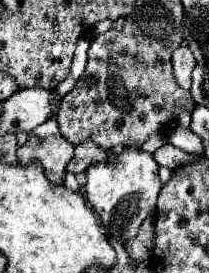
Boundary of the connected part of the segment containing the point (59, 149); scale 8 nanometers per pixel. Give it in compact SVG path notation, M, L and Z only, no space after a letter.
M29 136L29 140L17 150L17 156L23 166L37 160L53 184L63 184L65 166L73 156L73 148L75 146L67 142L63 136L47 136L47 138Z

